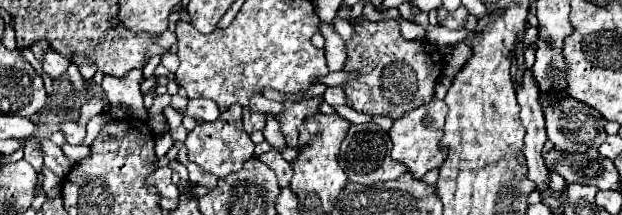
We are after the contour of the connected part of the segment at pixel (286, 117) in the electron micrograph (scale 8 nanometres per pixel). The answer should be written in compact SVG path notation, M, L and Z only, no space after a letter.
M310 98L310 100L298 100L298 102L286 102L286 110L282 114L278 114L278 122L282 128L282 134L286 138L286 144L290 148L298 146L298 126L304 118L308 118L308 114L316 114L318 112L318 104L322 102L322 98Z

